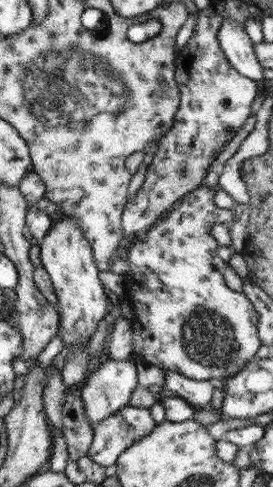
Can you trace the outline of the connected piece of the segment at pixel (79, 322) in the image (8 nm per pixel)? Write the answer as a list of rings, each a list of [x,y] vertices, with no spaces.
[[[65,215],[49,227],[49,231],[39,242],[41,268],[51,281],[57,299],[56,305],[60,308],[57,335],[61,336],[63,348],[69,351],[65,364],[60,370],[61,381],[66,388],[84,381],[90,374],[87,369],[88,363],[97,356],[84,351],[88,342],[87,337],[95,331],[98,321],[106,315],[104,287],[99,282],[97,267],[91,259],[89,243],[77,225],[77,218]]]

